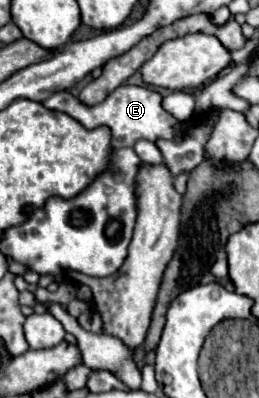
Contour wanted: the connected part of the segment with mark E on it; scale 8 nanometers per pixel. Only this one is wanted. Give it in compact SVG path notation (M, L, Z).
M120 86L112 94L108 94L106 100L102 100L100 104L94 104L94 106L82 104L68 90L60 90L60 92L52 94L42 104L50 110L64 112L64 114L72 116L74 120L78 120L88 130L98 128L98 126L108 126L112 130L112 146L114 148L128 148L128 146L134 146L136 140L154 142L156 138L166 138L166 140L174 138L174 124L178 120L172 118L172 114L168 114L162 108L160 100L162 100L162 96L158 92L146 88L146 86Z

